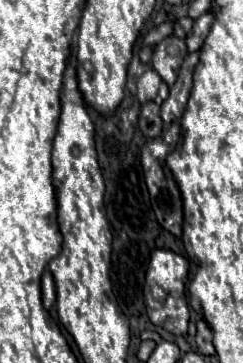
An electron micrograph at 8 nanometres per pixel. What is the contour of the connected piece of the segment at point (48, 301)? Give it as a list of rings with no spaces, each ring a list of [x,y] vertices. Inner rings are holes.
[[[45,272],[41,276],[41,294],[43,294],[43,306],[49,310],[55,304],[55,282],[51,272]]]

